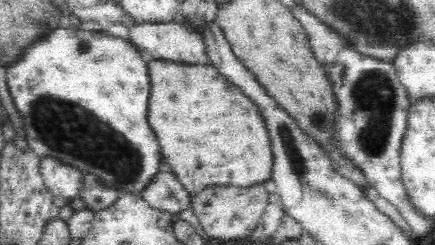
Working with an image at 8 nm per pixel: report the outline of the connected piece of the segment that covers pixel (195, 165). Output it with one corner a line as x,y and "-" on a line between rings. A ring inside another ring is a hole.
150,60
151,76
148,119
155,131
164,161
191,195
209,186
251,187
264,184
273,177
273,148
267,120
260,105
225,78
213,62
180,64
169,60

